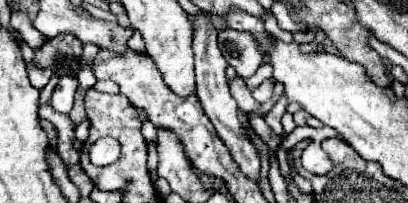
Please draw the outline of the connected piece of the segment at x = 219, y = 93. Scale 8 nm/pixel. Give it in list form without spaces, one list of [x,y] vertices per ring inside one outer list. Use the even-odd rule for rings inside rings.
[[[196,17],[194,27],[196,27],[196,33],[194,33],[192,47],[194,47],[194,59],[196,59],[196,93],[198,93],[198,99],[204,107],[204,113],[212,121],[218,137],[230,149],[230,155],[234,155],[234,161],[238,163],[240,171],[248,179],[252,179],[256,185],[260,185],[260,155],[254,149],[254,145],[250,143],[250,139],[248,139],[248,135],[246,135],[246,131],[238,119],[238,105],[228,91],[228,79],[224,75],[228,63],[218,49],[218,39],[216,39],[218,31],[204,17]]]

